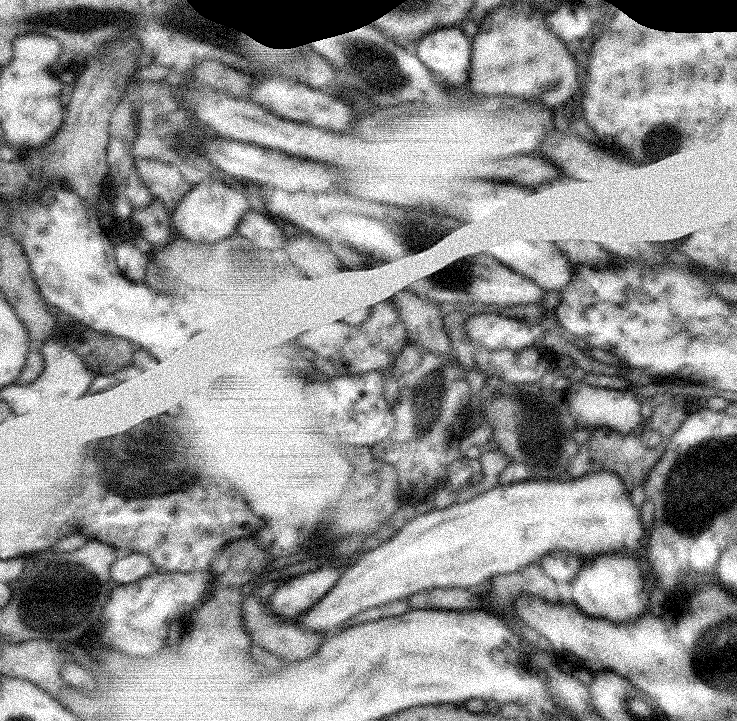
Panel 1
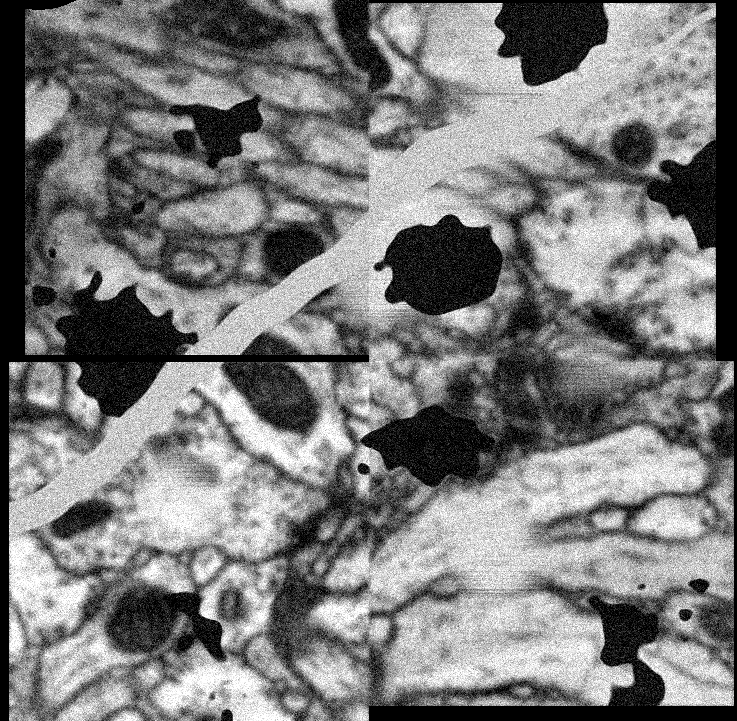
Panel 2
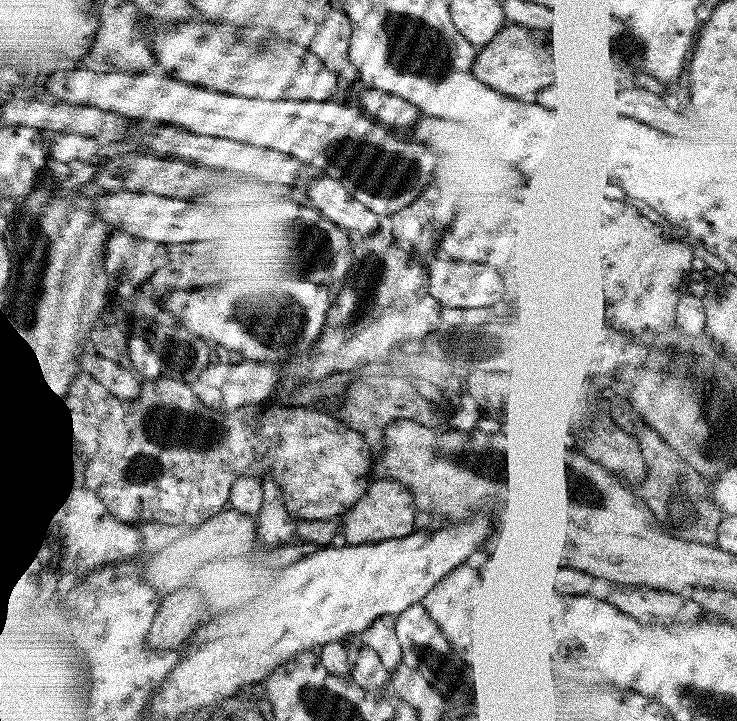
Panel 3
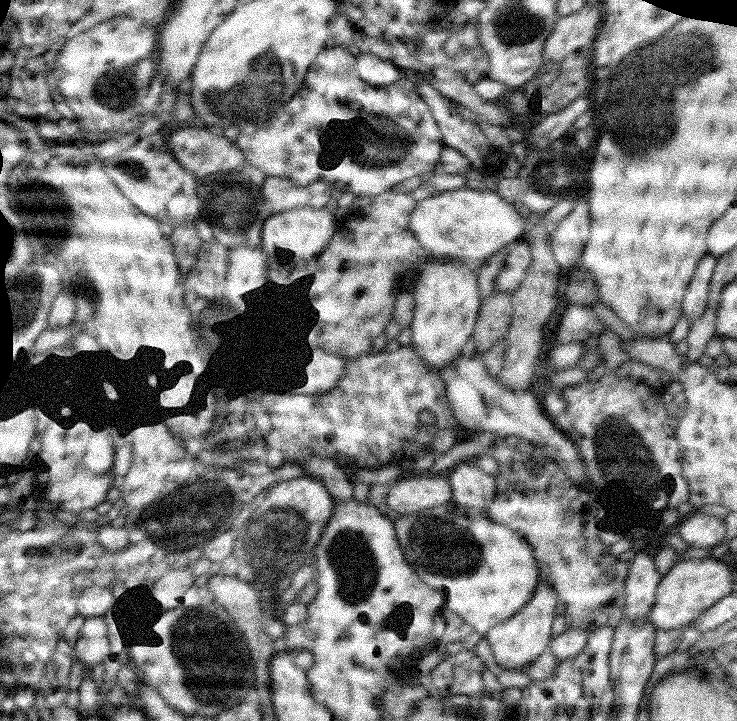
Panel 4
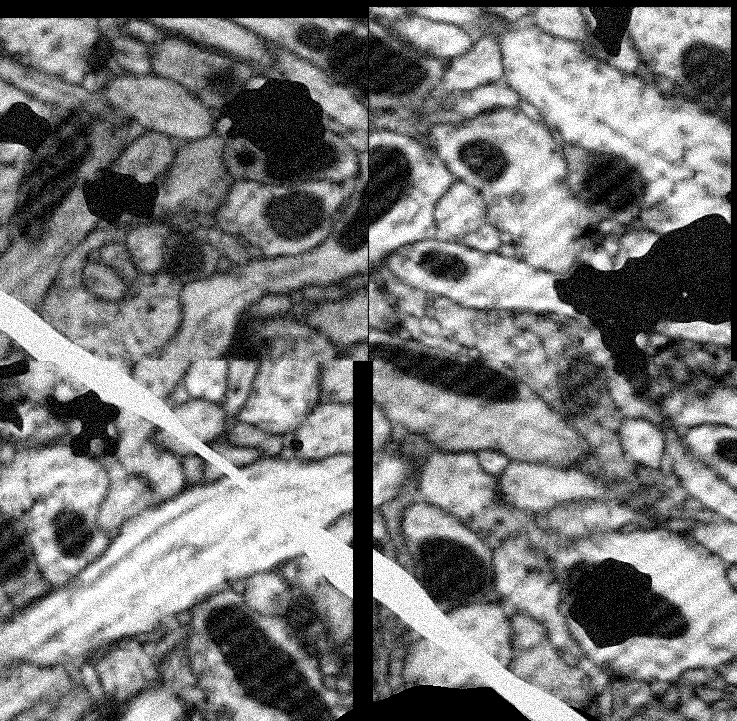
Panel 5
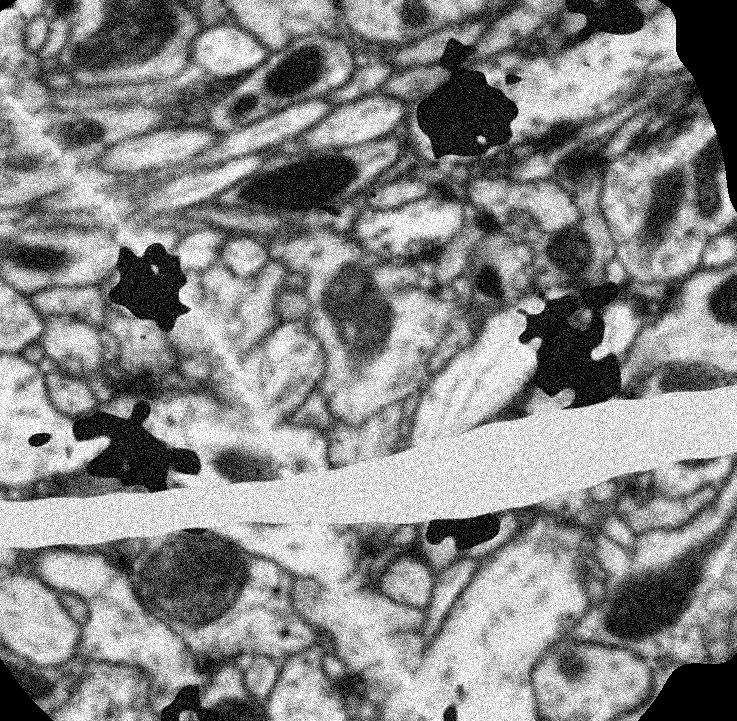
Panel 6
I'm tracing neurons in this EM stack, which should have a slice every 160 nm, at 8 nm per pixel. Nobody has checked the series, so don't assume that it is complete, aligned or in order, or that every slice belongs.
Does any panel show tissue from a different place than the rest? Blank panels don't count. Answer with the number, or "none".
4

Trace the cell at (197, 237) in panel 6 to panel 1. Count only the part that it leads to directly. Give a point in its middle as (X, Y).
(264, 233)

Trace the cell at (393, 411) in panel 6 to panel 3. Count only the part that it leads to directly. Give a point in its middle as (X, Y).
(373, 402)

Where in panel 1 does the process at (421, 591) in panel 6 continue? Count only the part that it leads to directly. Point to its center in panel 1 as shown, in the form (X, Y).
(300, 593)

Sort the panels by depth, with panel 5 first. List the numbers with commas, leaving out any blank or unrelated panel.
5, 3, 2, 1, 6

